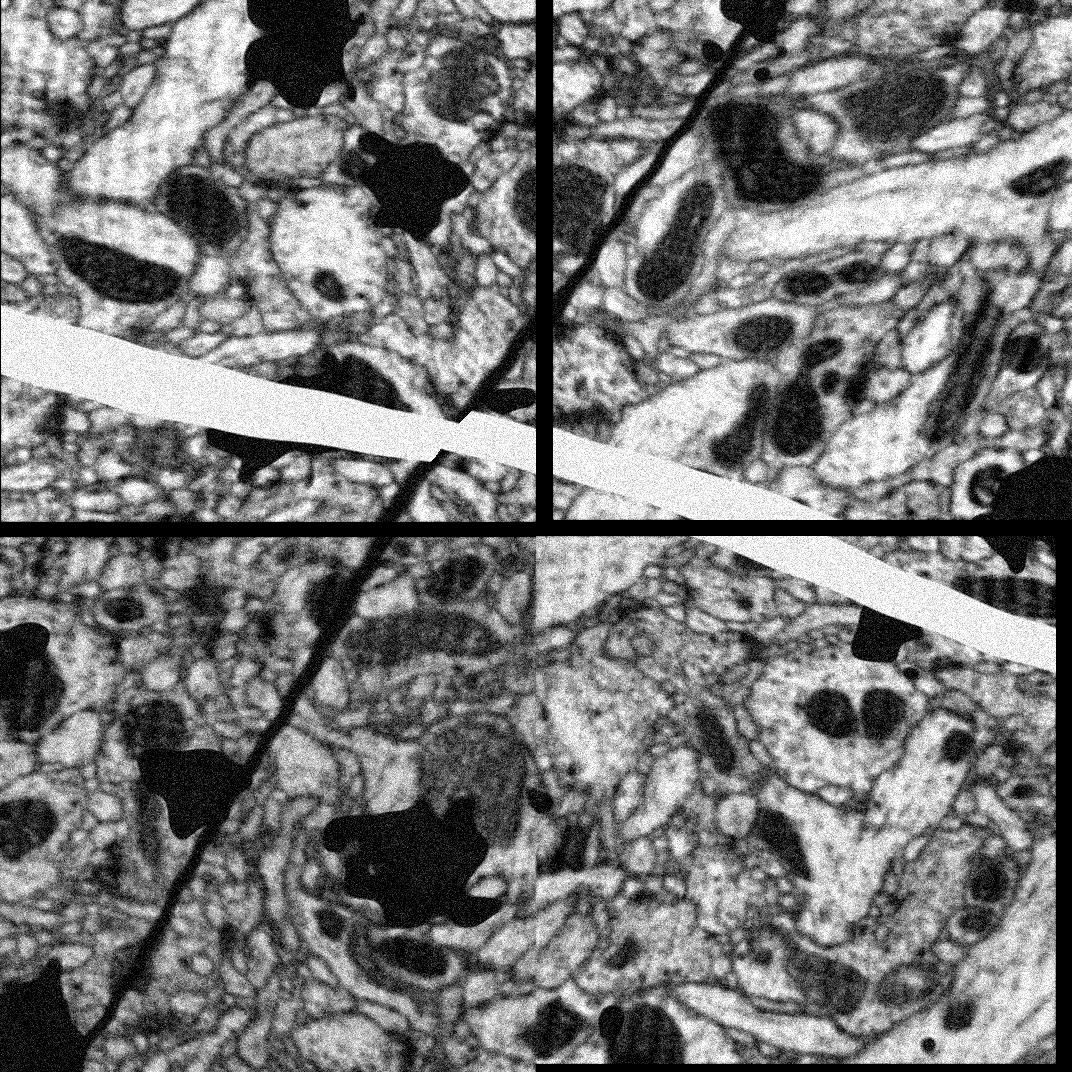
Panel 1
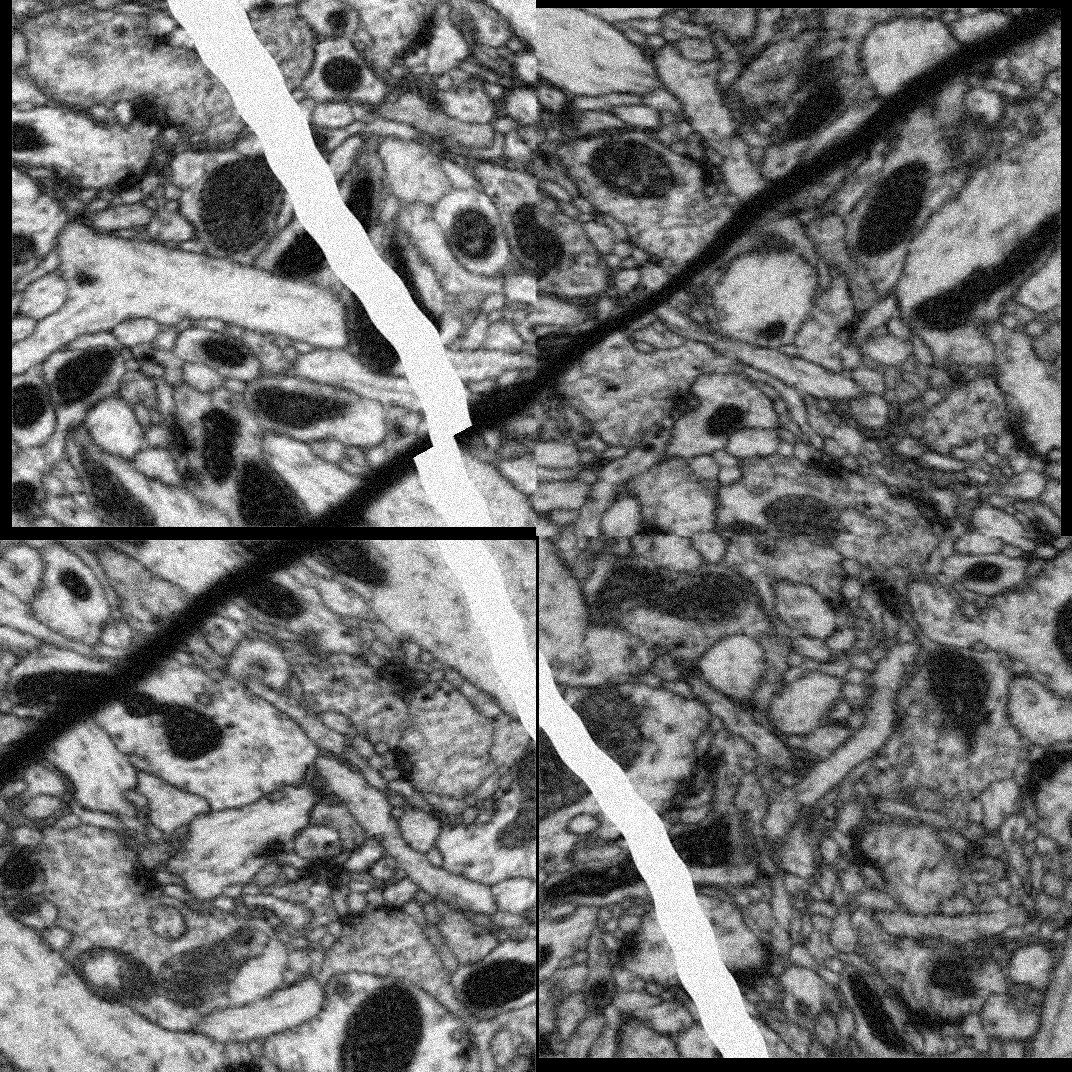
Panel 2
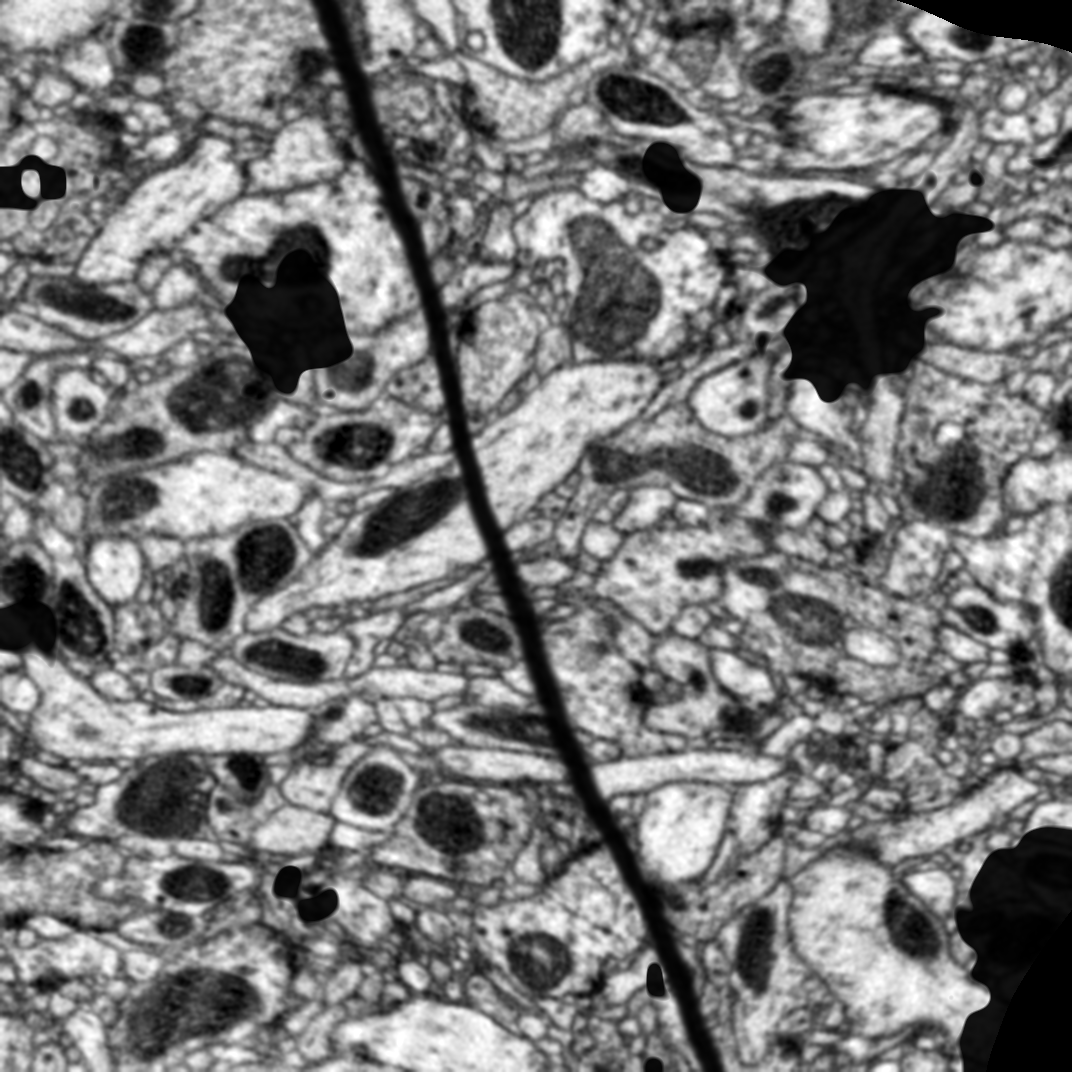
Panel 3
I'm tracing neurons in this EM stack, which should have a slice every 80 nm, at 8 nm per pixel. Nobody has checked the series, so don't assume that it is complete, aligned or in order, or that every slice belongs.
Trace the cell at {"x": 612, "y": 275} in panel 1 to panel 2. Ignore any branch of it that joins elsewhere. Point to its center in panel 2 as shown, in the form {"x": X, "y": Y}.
{"x": 472, "y": 290}

